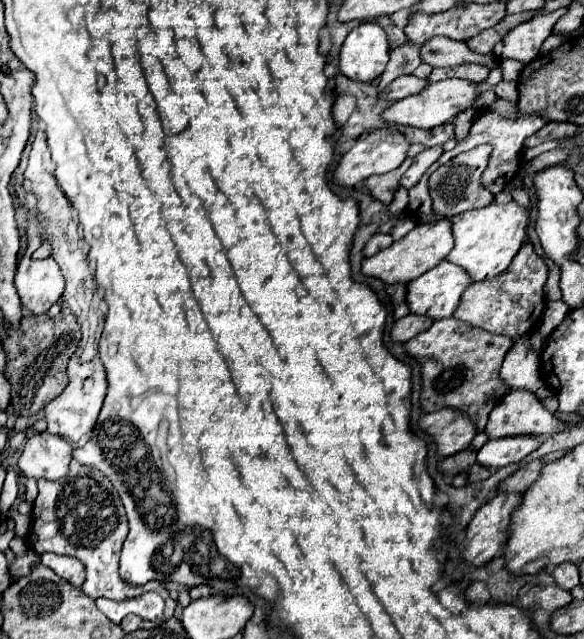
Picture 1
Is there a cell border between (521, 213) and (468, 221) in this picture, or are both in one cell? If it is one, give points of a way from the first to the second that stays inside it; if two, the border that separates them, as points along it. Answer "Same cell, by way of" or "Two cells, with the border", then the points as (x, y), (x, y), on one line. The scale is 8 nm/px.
Same cell, by way of (487, 226)

